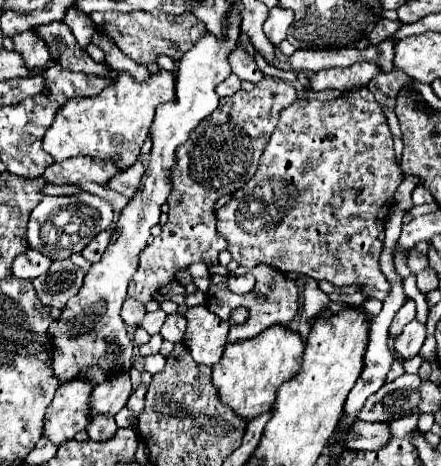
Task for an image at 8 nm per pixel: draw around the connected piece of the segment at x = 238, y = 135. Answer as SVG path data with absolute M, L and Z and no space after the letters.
M266 76L250 92L238 90L230 98L220 98L220 106L212 116L202 120L190 138L178 148L178 162L170 172L172 192L168 196L168 222L162 234L148 244L140 254L140 268L132 276L128 296L146 304L162 286L174 280L178 268L188 268L194 262L208 266L218 264L218 254L226 250L226 240L216 232L214 202L242 188L258 168L258 160L278 124L280 110L296 100L296 90L290 82Z

